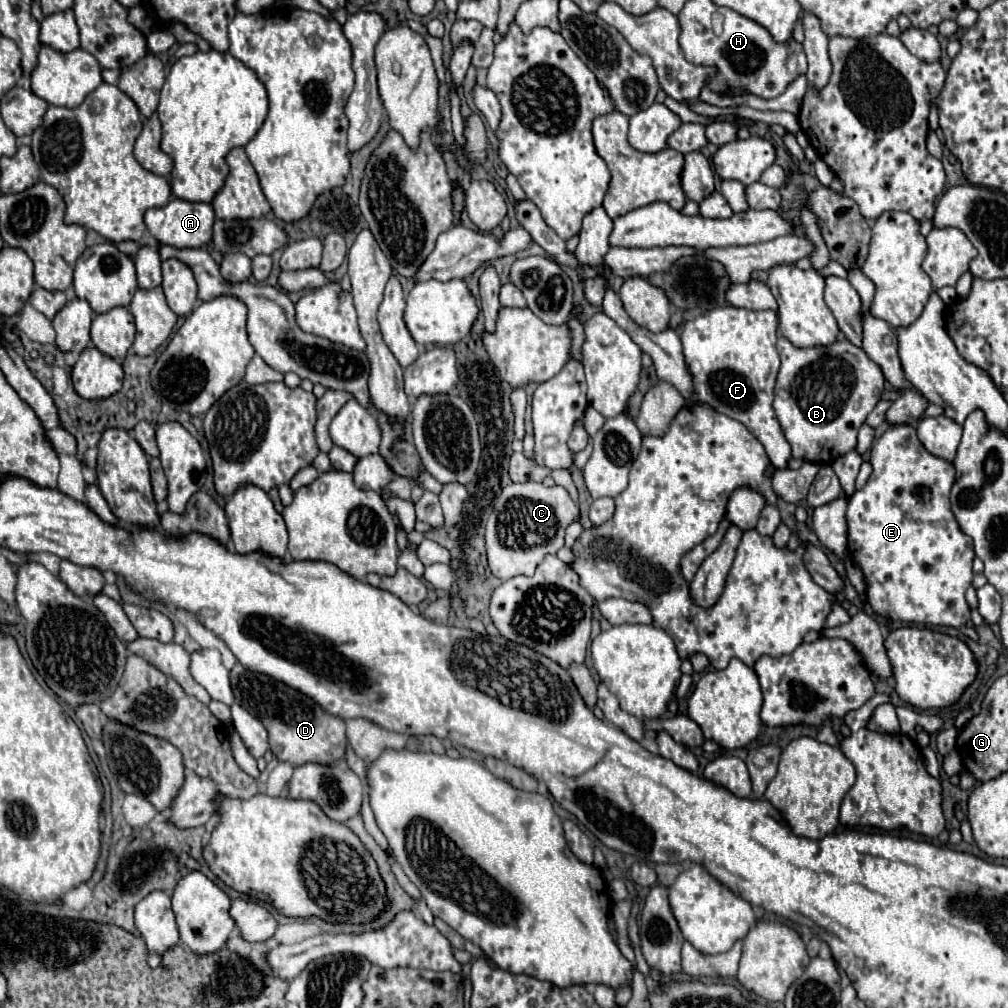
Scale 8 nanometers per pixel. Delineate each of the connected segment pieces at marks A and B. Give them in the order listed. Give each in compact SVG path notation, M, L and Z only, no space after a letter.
M171 200L163 208L153 208L145 212L145 224L149 234L159 244L169 244L173 248L201 248L211 242L211 226L215 220L215 212L211 204L205 202L185 202L185 200Z
M783 336L777 340L781 368L775 386L775 414L791 444L793 458L831 464L857 446L857 432L865 416L881 400L883 372L865 352L847 340L825 348L795 348Z

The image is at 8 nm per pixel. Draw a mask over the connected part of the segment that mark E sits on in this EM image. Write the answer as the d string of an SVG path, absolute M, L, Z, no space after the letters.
M907 424L891 426L879 438L877 444L873 444L871 448L869 462L873 466L873 474L865 488L857 490L849 498L845 514L849 526L849 554L865 574L867 602L871 604L875 614L891 616L901 622L963 628L969 620L965 590L971 586L971 562L975 554L971 538L961 532L949 506L949 492L955 480L955 468L949 462L929 454L919 442L915 428Z

